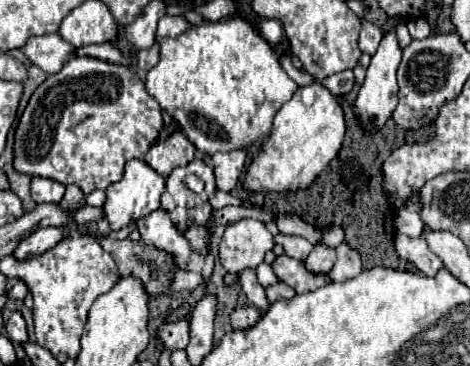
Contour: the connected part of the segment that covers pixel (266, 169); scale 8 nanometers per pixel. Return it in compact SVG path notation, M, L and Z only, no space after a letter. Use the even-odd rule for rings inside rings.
M311 84L307 88L299 88L289 102L277 112L273 120L273 128L269 140L265 140L247 168L243 186L249 192L289 192L289 190L305 190L315 178L325 170L325 166L337 156L341 150L345 136L345 120L343 110L335 96L323 88L321 84ZM303 92L311 92L313 100L305 102Z

